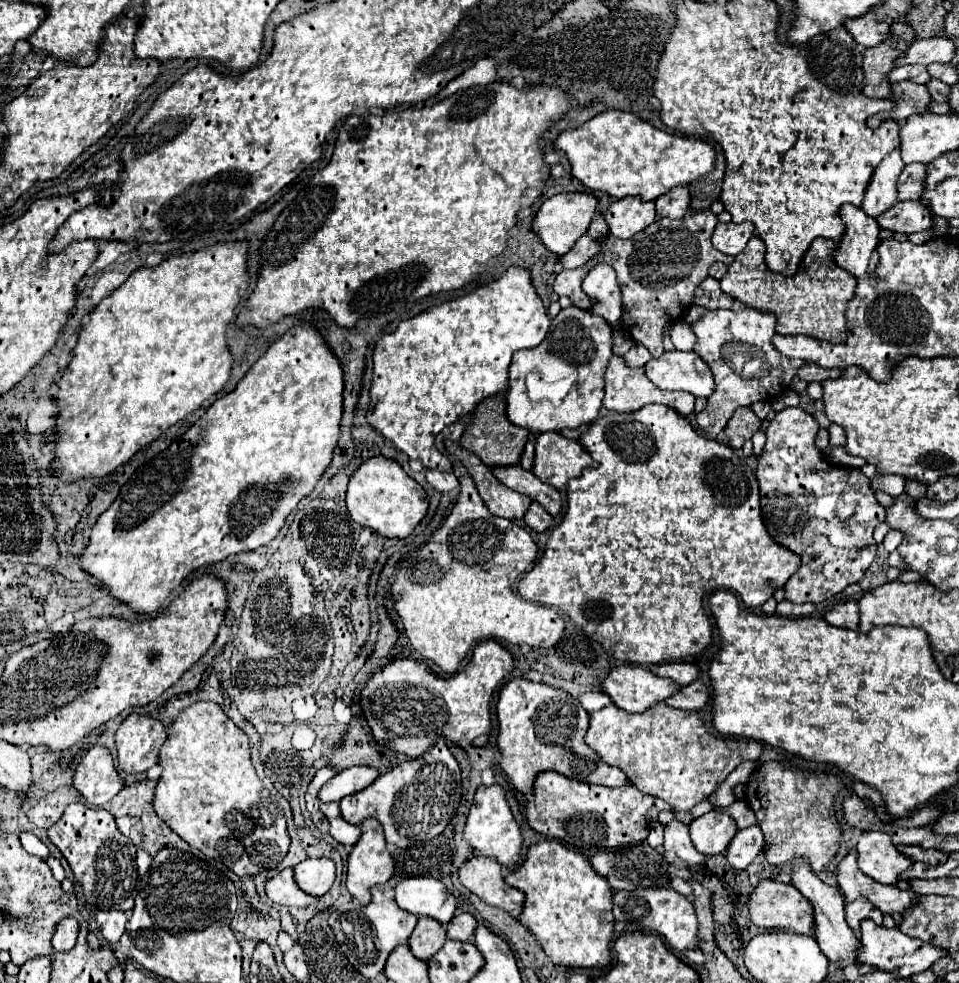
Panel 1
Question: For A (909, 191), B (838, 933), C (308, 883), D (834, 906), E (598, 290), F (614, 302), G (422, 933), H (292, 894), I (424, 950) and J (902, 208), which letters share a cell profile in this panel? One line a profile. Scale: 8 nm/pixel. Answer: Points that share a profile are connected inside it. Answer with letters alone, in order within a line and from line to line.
A
B D
C
E F
G I
H
J

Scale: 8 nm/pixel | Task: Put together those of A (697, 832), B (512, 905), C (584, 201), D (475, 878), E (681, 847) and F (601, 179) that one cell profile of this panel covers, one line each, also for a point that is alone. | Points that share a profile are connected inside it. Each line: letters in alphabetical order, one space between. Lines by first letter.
A
B D
C
E
F

